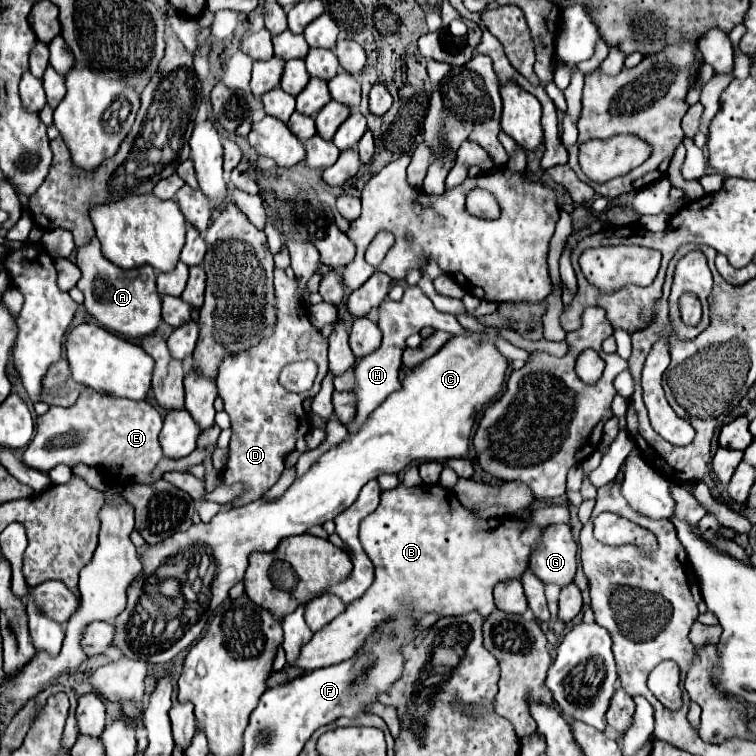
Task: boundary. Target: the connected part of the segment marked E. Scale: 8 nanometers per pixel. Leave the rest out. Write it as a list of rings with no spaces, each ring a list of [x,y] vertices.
[[[86,389],[76,405],[68,409],[50,407],[36,421],[36,435],[24,451],[24,463],[28,467],[48,473],[56,465],[76,467],[78,463],[84,463],[96,469],[102,467],[110,475],[116,475],[118,467],[118,479],[122,483],[156,483],[152,471],[164,457],[158,443],[162,417],[150,403],[116,399],[112,395],[102,395]]]

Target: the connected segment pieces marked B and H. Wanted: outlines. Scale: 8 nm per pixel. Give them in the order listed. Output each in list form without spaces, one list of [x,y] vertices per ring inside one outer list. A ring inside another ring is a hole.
[[[398,485],[392,491],[384,491],[376,511],[360,523],[360,541],[366,555],[376,567],[376,579],[364,597],[360,597],[356,603],[350,603],[342,615],[338,615],[332,623],[314,633],[312,639],[302,645],[296,667],[308,673],[350,659],[378,623],[390,619],[406,605],[412,605],[424,613],[434,611],[440,615],[466,615],[470,611],[478,611],[484,617],[490,615],[496,609],[494,585],[506,579],[522,577],[524,567],[528,567],[530,553],[540,543],[540,535],[542,527],[534,525],[530,519],[476,519],[460,505],[454,491],[448,491],[440,485],[420,485],[412,489]],[[506,523],[512,523],[512,527],[516,529],[496,529]]]
[[[408,287],[404,291],[404,297],[400,301],[384,301],[380,305],[380,319],[378,319],[378,327],[382,331],[382,345],[362,357],[358,361],[358,365],[354,367],[354,397],[356,397],[356,417],[354,421],[348,425],[348,435],[354,435],[362,423],[368,419],[368,415],[394,391],[398,391],[400,385],[400,365],[402,365],[402,351],[406,349],[406,339],[412,333],[418,333],[422,327],[434,327],[440,331],[448,331],[450,335],[472,335],[470,331],[466,331],[458,321],[456,315],[450,313],[440,313],[432,301],[418,289],[418,287]]]

